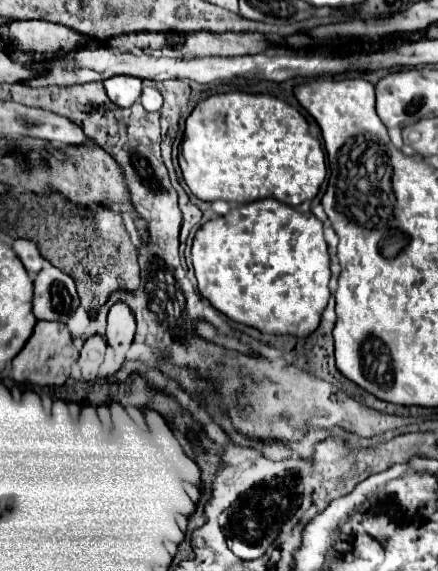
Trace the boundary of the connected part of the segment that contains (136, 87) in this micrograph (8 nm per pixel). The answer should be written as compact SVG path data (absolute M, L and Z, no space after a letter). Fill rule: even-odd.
M113 76L103 82L109 100L121 108L129 108L141 96L141 80L135 76Z

